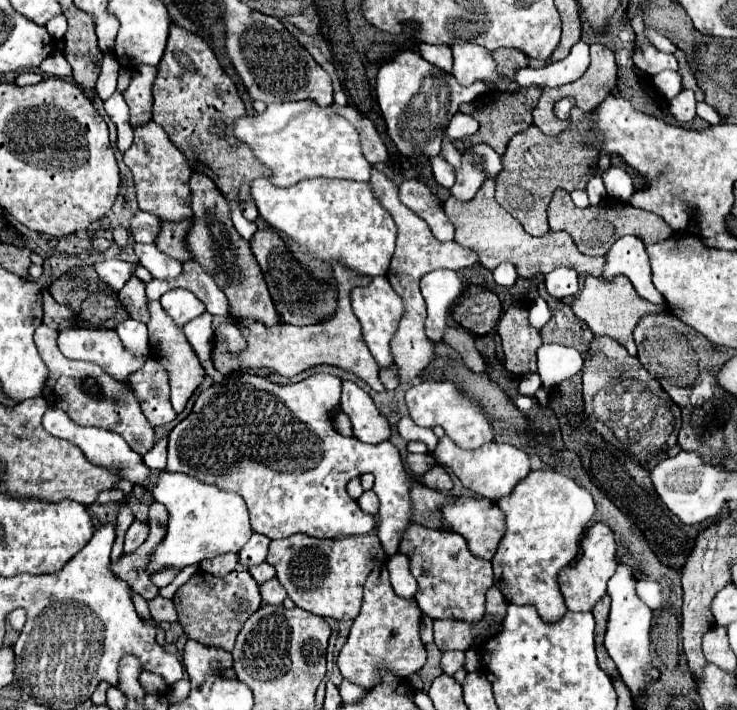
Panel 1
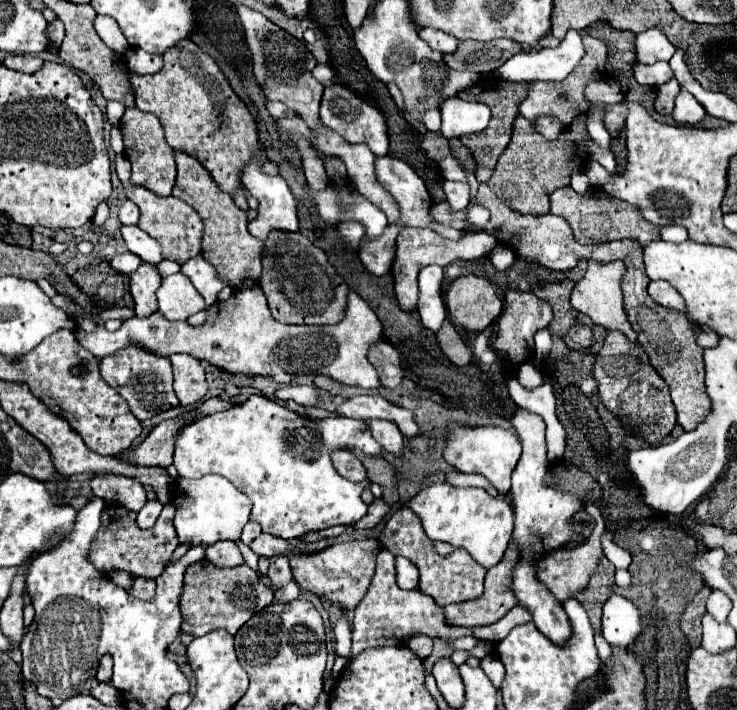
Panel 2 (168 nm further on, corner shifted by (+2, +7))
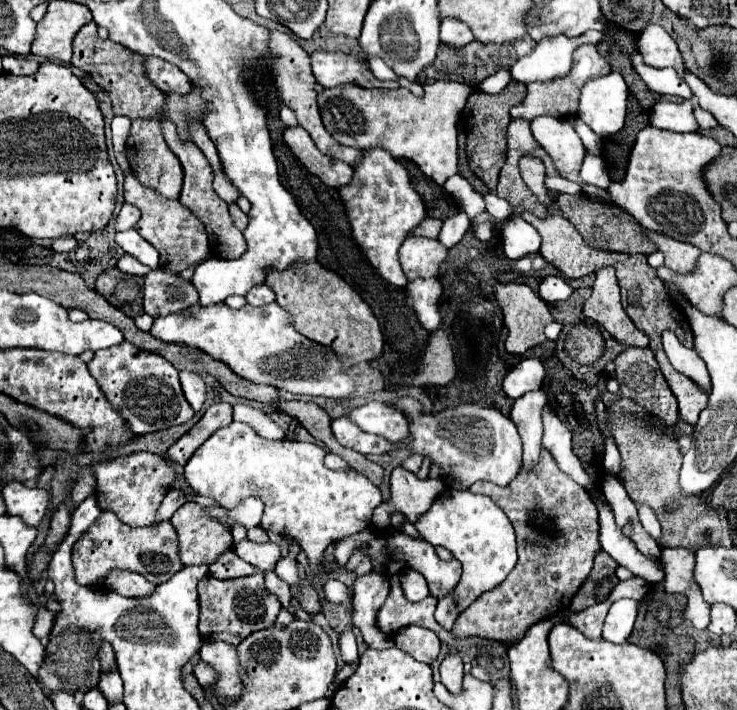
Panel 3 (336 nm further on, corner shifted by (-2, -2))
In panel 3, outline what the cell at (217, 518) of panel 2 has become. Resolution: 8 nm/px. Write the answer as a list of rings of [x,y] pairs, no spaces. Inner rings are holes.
[[[245,499],[241,501],[237,507],[233,509],[225,509],[225,507],[217,507],[217,505],[211,505],[205,509],[207,515],[211,519],[217,519],[221,521],[229,531],[235,527],[235,525],[243,525],[245,529],[251,529],[251,527],[257,527],[259,521],[261,521],[261,515],[263,515],[263,503],[261,499]]]

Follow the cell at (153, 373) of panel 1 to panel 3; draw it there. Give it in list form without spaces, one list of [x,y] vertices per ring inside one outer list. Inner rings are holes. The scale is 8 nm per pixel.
[[[121,343],[117,347],[95,351],[95,357],[87,363],[91,375],[97,379],[101,391],[109,403],[127,419],[135,435],[145,435],[173,425],[181,425],[193,417],[177,377],[177,369],[159,355],[141,351],[131,343]]]

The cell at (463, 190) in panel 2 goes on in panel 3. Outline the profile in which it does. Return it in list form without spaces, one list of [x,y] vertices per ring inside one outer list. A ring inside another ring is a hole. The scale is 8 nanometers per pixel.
[[[459,209],[453,217],[449,217],[445,223],[443,223],[443,229],[441,229],[441,233],[439,233],[439,241],[445,245],[445,247],[453,247],[453,245],[457,245],[461,239],[463,239],[463,235],[467,233],[467,229],[469,229],[469,217],[467,217],[467,213],[463,211],[463,209]]]

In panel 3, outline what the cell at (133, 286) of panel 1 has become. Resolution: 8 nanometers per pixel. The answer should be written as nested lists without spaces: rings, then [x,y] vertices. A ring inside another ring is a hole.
[[[155,269],[149,275],[145,275],[143,309],[153,319],[191,307],[195,303],[195,287],[189,281],[183,281],[179,275],[169,275],[161,269]]]

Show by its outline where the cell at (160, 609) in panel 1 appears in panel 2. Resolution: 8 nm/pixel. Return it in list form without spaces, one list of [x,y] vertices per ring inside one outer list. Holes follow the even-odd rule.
[[[133,576],[133,584],[131,584],[131,588],[127,592],[131,596],[139,598],[139,600],[149,600],[149,598],[155,596],[155,580]]]

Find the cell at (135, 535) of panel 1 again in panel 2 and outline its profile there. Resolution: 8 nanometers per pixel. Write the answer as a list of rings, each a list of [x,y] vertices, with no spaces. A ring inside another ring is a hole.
[[[149,500],[137,514],[137,526],[143,530],[151,528],[155,524],[155,520],[159,518],[161,510],[163,510],[163,504],[159,500]]]

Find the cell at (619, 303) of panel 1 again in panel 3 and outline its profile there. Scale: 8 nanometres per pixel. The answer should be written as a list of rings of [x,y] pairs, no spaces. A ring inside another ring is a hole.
[[[601,267],[597,273],[593,293],[583,303],[583,315],[605,327],[619,343],[633,347],[647,347],[649,339],[641,333],[621,307],[619,285],[613,267]]]

